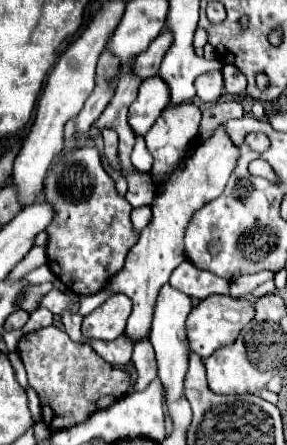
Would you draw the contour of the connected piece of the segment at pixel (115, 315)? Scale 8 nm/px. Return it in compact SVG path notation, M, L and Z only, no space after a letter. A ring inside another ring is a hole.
M112 295L96 311L84 317L82 333L86 337L112 341L120 333L124 333L130 311L132 311L132 301L126 295Z

